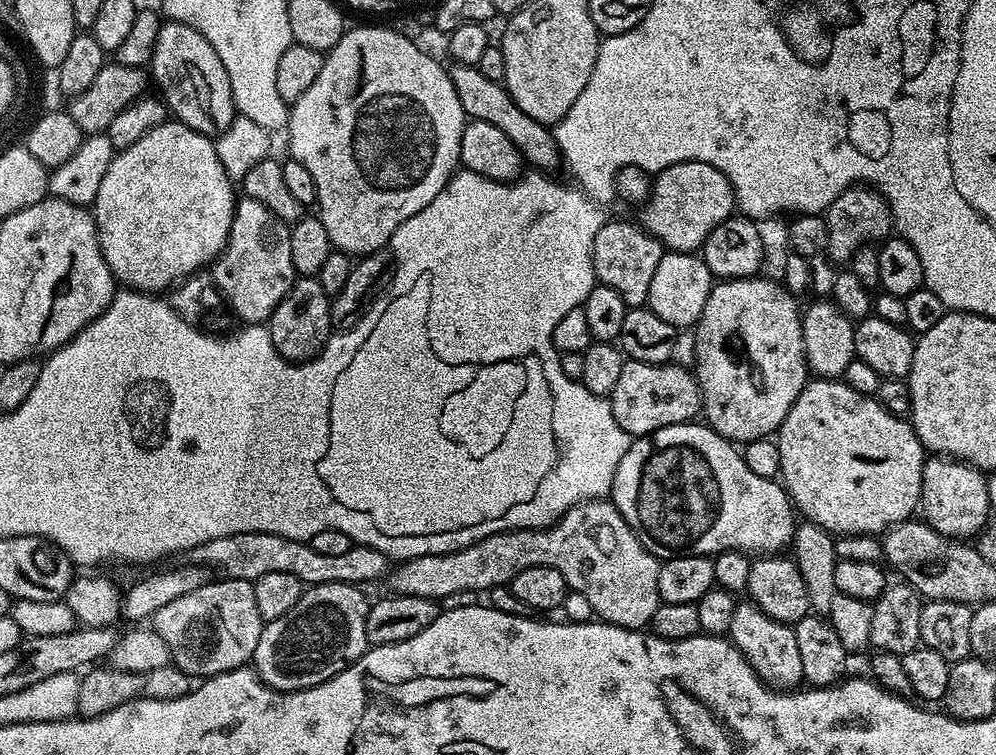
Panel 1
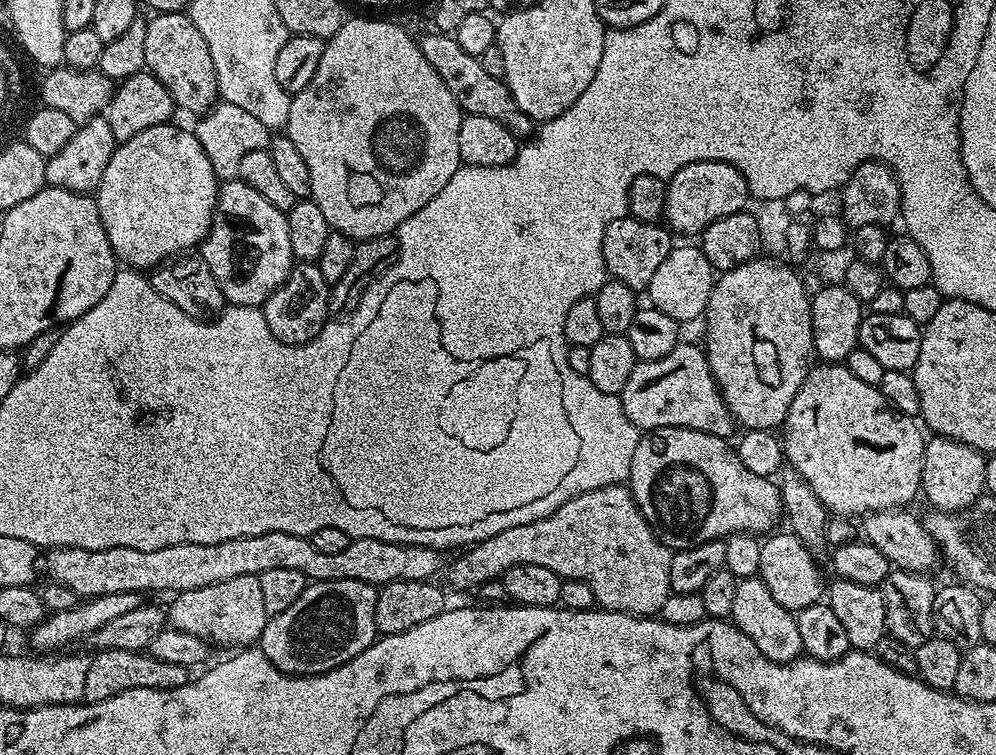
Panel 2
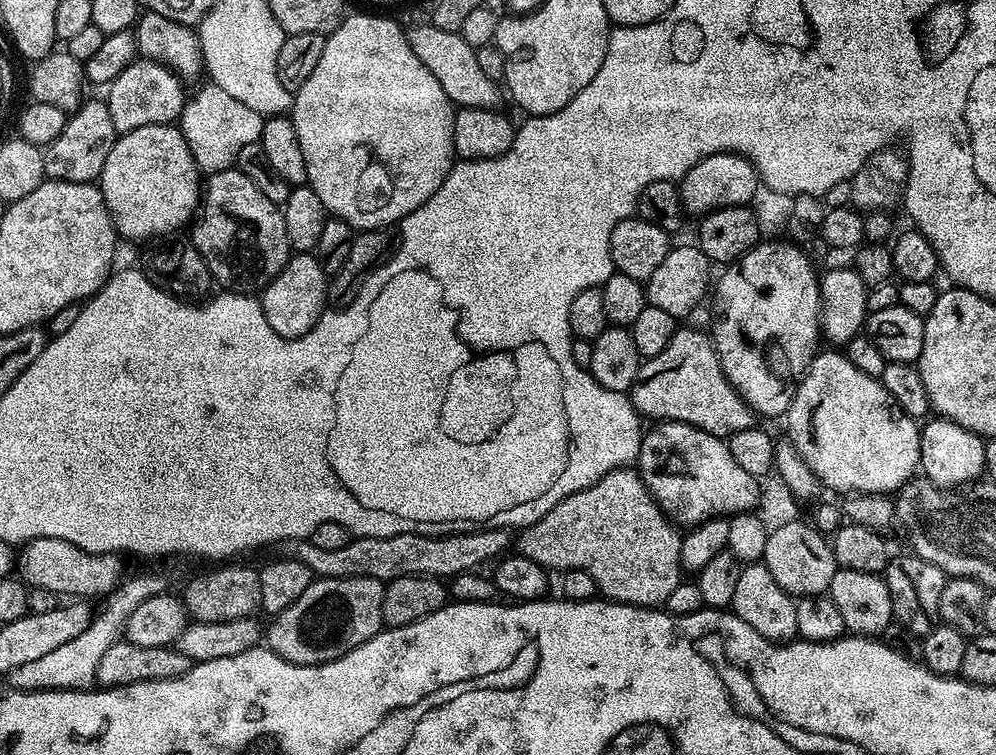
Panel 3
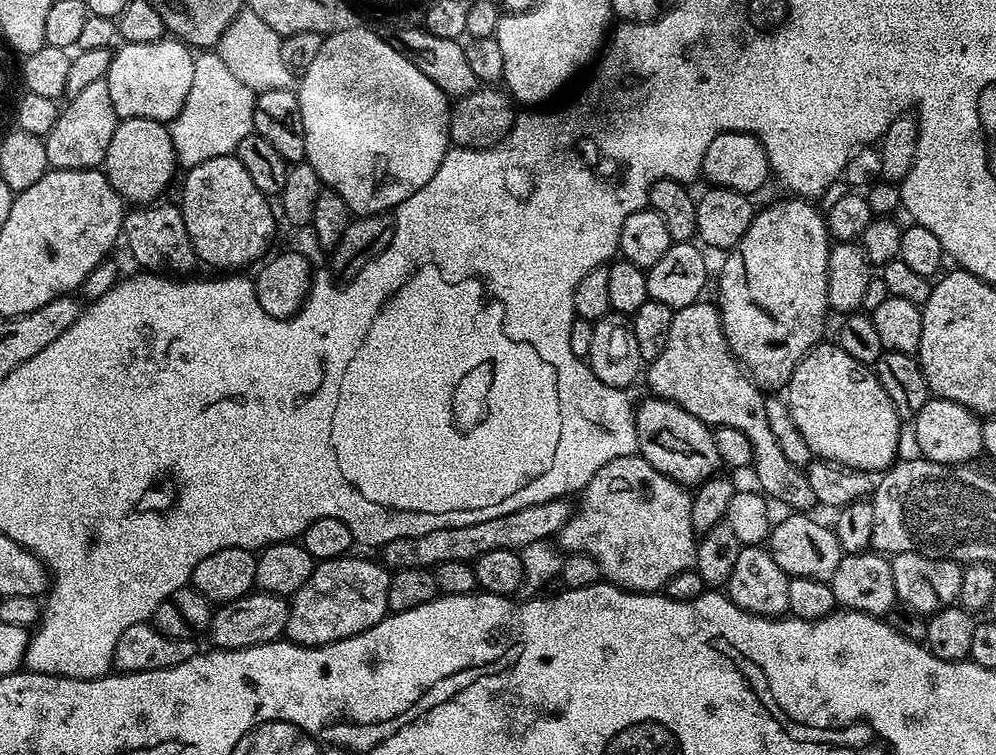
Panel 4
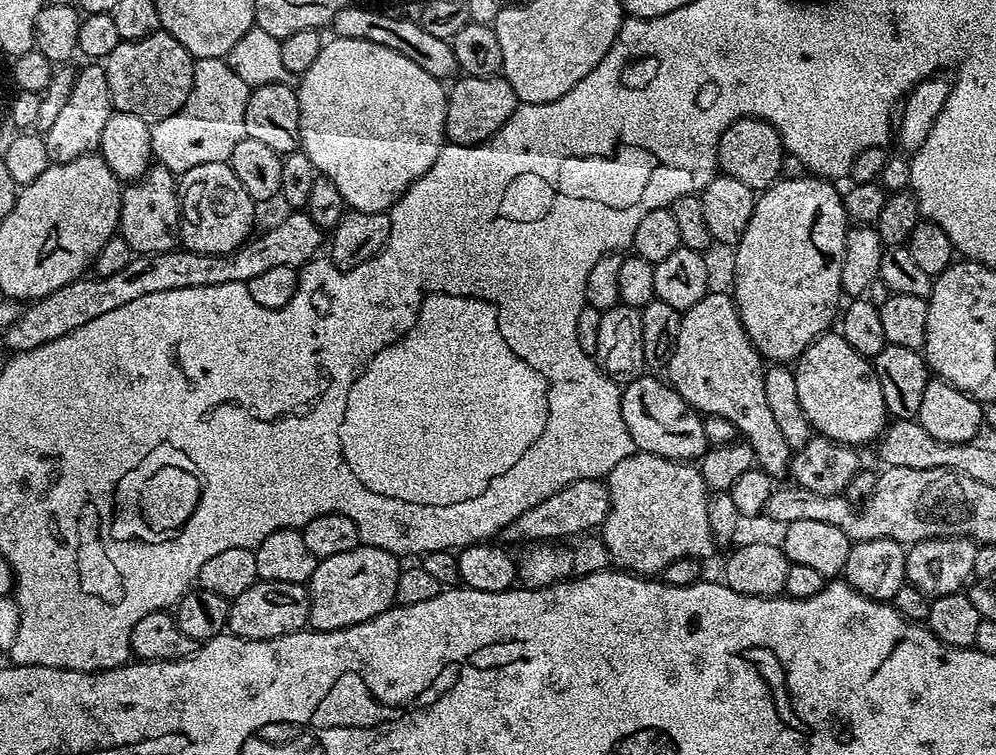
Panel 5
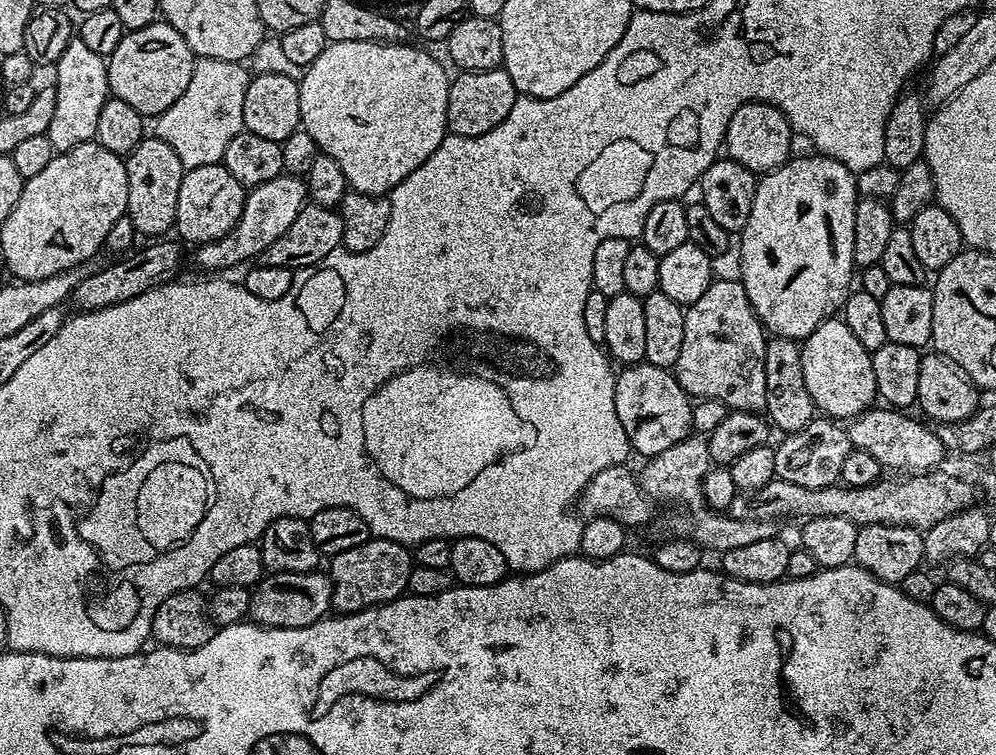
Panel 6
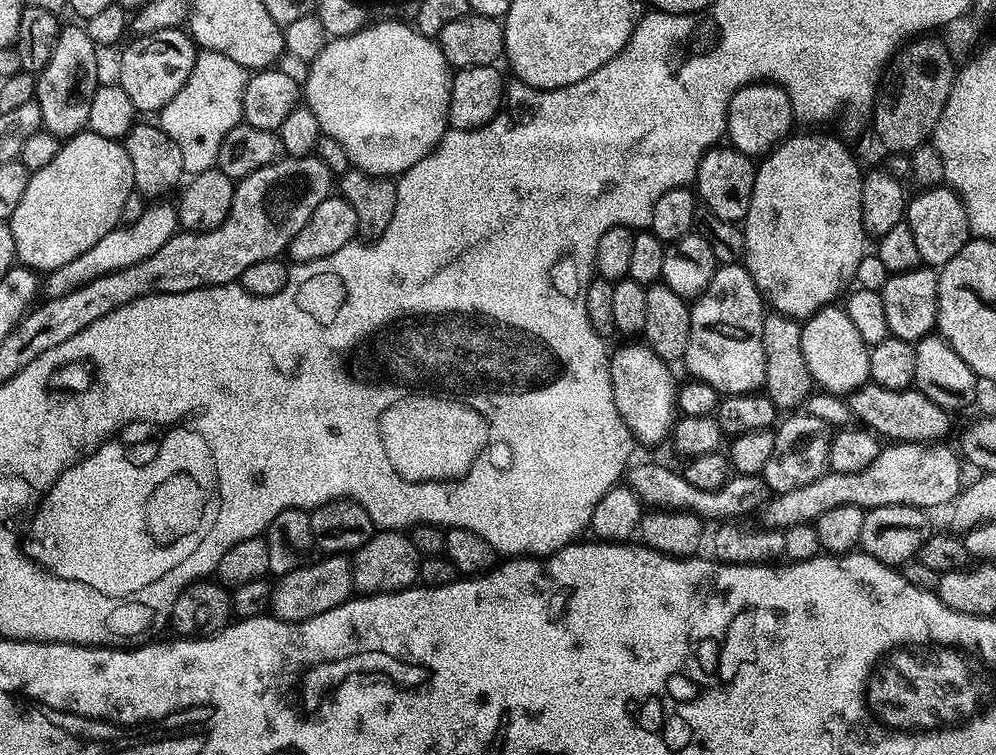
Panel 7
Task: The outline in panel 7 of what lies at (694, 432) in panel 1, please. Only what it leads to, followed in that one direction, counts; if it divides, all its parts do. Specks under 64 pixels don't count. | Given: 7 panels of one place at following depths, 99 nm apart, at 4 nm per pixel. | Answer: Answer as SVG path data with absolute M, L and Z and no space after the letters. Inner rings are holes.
M624 342L617 352L611 353L608 369L610 370L610 382L614 390L614 406L618 406L618 414L622 418L622 422L626 422L626 426L630 430L633 441L637 445L640 444L660 444L669 439L670 433L674 427L674 417L677 415L677 391L678 384L672 381L672 368L670 364L660 358L644 342L632 344L636 342Z

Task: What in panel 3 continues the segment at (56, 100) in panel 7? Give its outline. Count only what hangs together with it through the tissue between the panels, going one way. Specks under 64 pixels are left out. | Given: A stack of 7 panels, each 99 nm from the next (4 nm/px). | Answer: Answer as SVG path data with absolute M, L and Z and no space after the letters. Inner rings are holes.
M85 99L80 107L69 115L58 138L54 138L54 142L50 142L48 147L43 149L45 177L83 184L99 181L102 166L106 166L107 156L110 155L110 150L114 150L117 135L107 103L103 99Z

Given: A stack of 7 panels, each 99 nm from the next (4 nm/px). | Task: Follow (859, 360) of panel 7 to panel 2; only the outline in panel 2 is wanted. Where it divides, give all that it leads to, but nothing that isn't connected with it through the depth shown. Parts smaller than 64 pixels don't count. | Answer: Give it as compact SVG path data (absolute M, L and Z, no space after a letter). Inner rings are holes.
M820 362L809 371L782 425L782 431L784 431L784 434L782 433L783 455L791 468L809 484L810 490L817 495L827 511L837 517L863 518L870 512L887 512L889 508L903 509L905 506L911 505L908 503L915 496L918 496L921 491L920 479L922 478L922 458L924 457L926 436L920 433L921 425L913 417L897 411L884 399L883 394L875 383L867 384L862 377L855 376L850 369L844 367L846 366L843 363Z

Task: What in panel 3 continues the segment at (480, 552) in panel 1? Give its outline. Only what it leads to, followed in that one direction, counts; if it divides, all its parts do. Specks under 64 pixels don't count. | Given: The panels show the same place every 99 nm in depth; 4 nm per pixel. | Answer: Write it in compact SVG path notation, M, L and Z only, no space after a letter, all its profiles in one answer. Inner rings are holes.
M632 466L616 468L613 472L607 472L598 482L594 482L594 486L590 486L586 490L578 490L574 494L562 498L562 502L558 502L558 506L554 506L541 520L536 520L527 525L520 535L518 538L518 544L520 540L519 555L538 562L545 570L553 570L552 568L586 570L586 574L590 574L590 578L594 578L599 595L614 600L618 604L633 604L639 608L655 608L667 605L674 586L678 586L682 582L682 569L680 567L681 533L678 531L677 525L670 519L669 513L661 507L659 501L652 496L650 490L644 485L644 480L639 471Z

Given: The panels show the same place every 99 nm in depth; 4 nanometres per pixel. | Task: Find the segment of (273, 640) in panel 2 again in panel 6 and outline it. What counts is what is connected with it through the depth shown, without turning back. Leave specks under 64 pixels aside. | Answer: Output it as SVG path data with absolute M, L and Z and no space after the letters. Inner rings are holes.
M370 538L354 550L342 550L342 554L331 557L332 608L337 613L361 612L375 608L377 604L389 604L408 592L410 574L414 567L414 556L405 545L379 538Z

